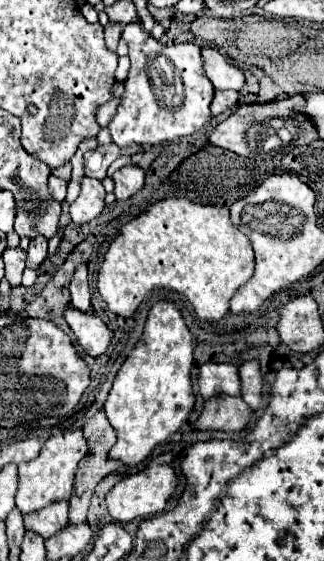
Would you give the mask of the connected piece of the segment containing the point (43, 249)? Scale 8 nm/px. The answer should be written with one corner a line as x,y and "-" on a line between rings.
37,235
35,239
31,239
31,245
27,249
27,267
29,269
37,269
47,257
47,237

